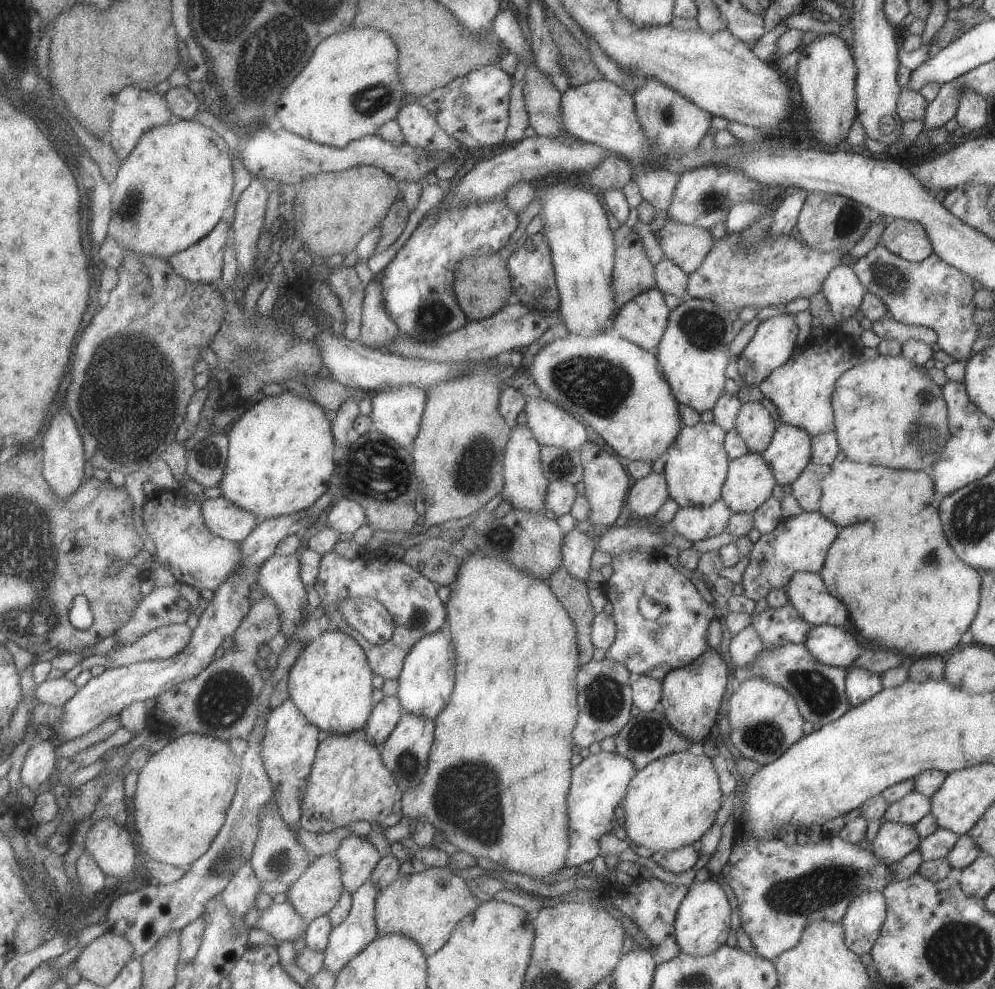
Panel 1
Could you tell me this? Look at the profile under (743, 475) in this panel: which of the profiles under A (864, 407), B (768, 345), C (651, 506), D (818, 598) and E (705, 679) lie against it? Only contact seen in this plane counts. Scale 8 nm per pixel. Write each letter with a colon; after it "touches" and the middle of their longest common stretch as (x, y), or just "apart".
A: apart
B: apart
C: apart
D: apart
E: apart

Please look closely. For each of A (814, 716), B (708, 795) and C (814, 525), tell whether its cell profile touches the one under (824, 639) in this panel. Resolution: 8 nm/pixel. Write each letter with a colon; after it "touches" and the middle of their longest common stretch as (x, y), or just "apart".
A: touches (820, 661)
B: apart
C: apart

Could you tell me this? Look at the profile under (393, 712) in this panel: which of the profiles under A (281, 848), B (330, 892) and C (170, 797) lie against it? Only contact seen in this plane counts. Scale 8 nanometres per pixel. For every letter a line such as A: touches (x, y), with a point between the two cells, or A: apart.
A: apart
B: apart
C: apart

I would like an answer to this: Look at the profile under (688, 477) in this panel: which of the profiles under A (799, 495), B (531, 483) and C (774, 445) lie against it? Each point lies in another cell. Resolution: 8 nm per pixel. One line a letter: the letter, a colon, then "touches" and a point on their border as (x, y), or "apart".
A: apart
B: apart
C: apart

